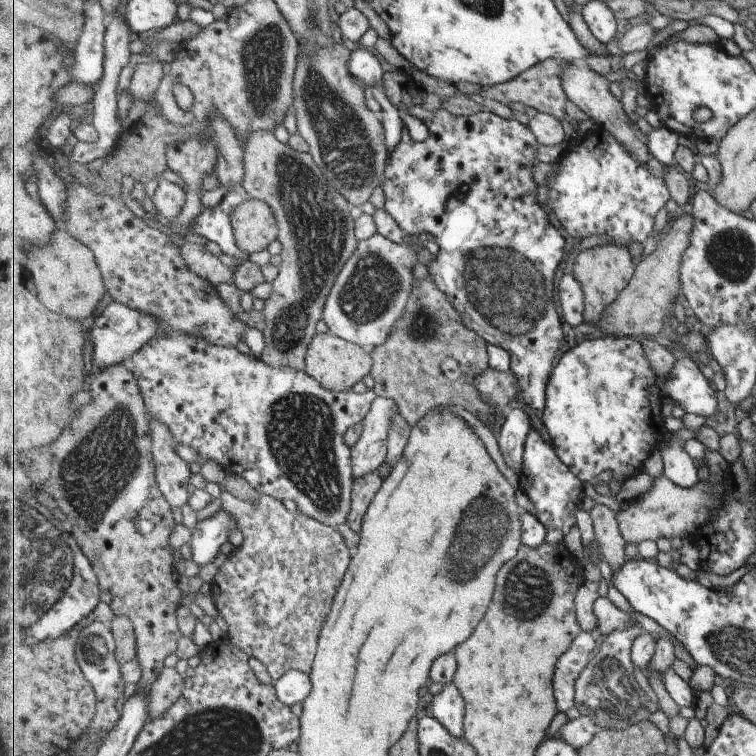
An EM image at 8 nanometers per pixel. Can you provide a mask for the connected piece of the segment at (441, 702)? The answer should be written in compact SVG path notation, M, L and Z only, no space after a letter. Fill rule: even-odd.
M451 682L444 685L444 689L437 693L432 701L432 714L443 726L450 730L458 739L463 739L466 728L465 718L465 700L459 692L459 688Z

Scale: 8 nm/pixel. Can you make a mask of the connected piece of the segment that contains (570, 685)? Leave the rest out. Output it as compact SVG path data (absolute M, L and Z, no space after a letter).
M583 631L557 662L554 674L554 689L559 712L563 712L569 720L578 719L582 714L577 708L577 679L589 664L593 650L597 648L597 640L592 631Z

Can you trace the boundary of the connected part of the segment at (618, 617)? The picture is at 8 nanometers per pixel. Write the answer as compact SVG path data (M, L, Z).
M599 597L594 604L594 613L597 615L598 623L596 630L607 638L617 629L625 629L637 625L637 620L626 610L620 609L609 597Z

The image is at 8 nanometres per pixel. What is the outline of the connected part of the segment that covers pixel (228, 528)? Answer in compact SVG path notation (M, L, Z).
M221 508L213 516L197 522L189 541L192 559L201 566L212 563L225 542L230 542L230 533L239 530L237 519Z

